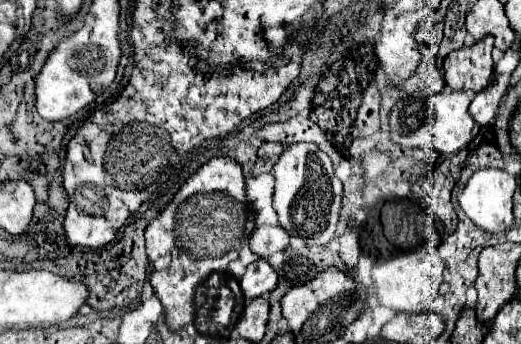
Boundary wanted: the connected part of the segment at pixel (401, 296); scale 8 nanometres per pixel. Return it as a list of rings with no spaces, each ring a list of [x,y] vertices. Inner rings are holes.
[[[422,247],[422,249],[388,259],[386,263],[372,269],[372,281],[374,281],[376,295],[378,295],[378,303],[394,311],[406,311],[406,313],[428,311],[434,299],[440,295],[440,285],[444,281],[444,275],[442,275],[444,269],[446,269],[446,263],[440,259],[438,249]]]

